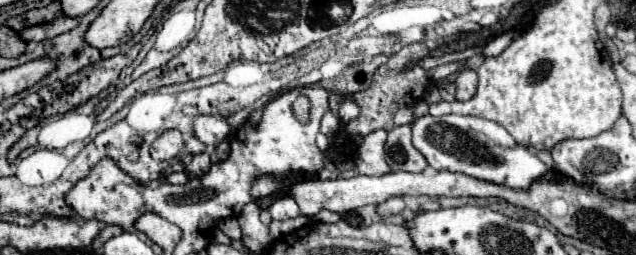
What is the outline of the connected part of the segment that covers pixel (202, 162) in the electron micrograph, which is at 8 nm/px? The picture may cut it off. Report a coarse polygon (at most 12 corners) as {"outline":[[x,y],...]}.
{"outline":[[199,153],[187,165],[189,177],[199,177],[211,167],[207,153]]}

